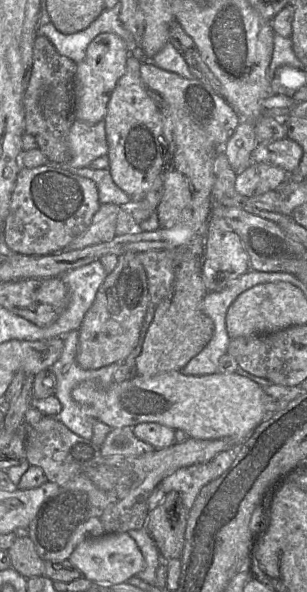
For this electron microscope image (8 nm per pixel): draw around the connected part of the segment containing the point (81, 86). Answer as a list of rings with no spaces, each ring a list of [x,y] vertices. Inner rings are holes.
[[[102,33],[88,45],[85,58],[77,63],[74,77],[75,118],[95,124],[105,117],[107,104],[117,81],[125,73],[131,53],[125,41],[114,33]]]

